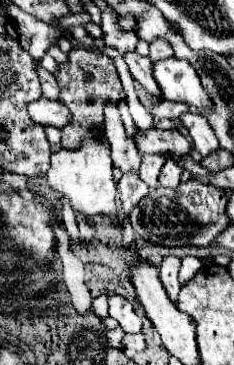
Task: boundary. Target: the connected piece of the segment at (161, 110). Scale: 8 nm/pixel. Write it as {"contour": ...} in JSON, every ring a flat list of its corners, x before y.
{"contour":[[163,101,163,105,157,105,153,109,153,119,155,121,161,121,161,119,179,119,183,113,187,113,189,107,183,105,183,103,167,103]]}

